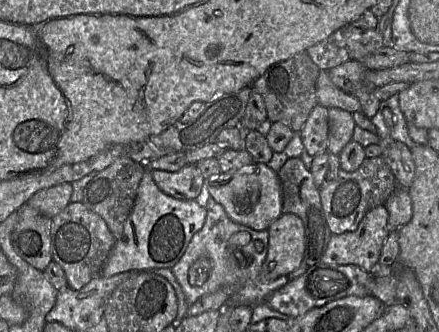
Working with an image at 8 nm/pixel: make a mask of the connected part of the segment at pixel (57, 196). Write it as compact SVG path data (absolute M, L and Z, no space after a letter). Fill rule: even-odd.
M64 182L36 192L27 202L41 214L53 218L71 202L72 184Z

